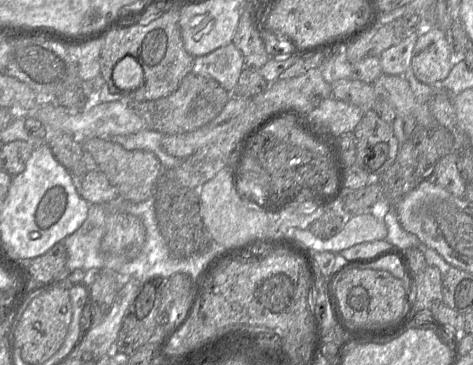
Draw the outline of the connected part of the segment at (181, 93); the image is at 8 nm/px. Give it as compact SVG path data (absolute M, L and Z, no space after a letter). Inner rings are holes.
M190 72L169 96L125 104L143 119L144 127L164 135L173 135L194 131L213 120L230 100L230 95L216 80Z

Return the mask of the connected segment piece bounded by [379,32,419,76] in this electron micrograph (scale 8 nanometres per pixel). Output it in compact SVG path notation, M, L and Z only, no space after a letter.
M410 32L397 44L379 55L382 72L395 76L403 76L410 68L412 53L418 39L418 32Z

